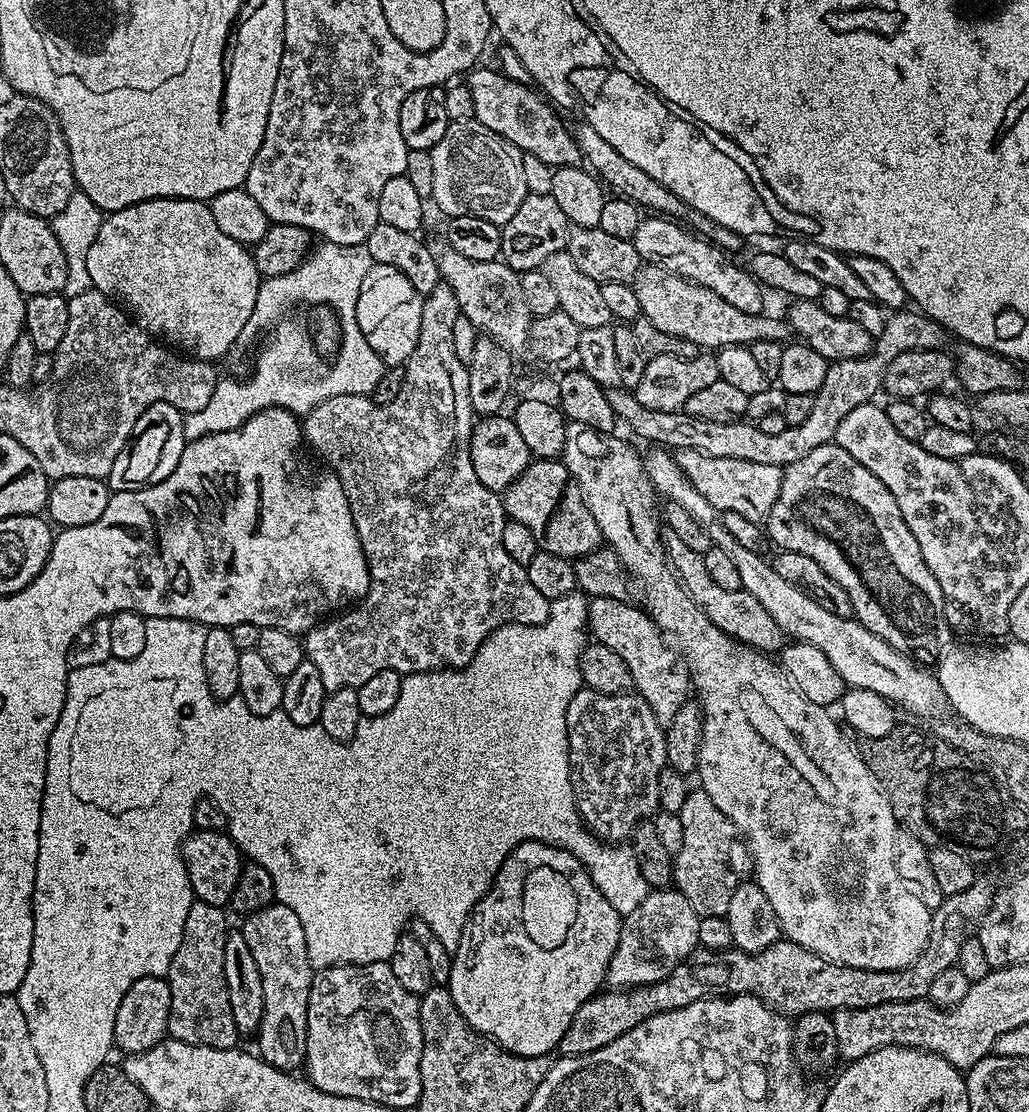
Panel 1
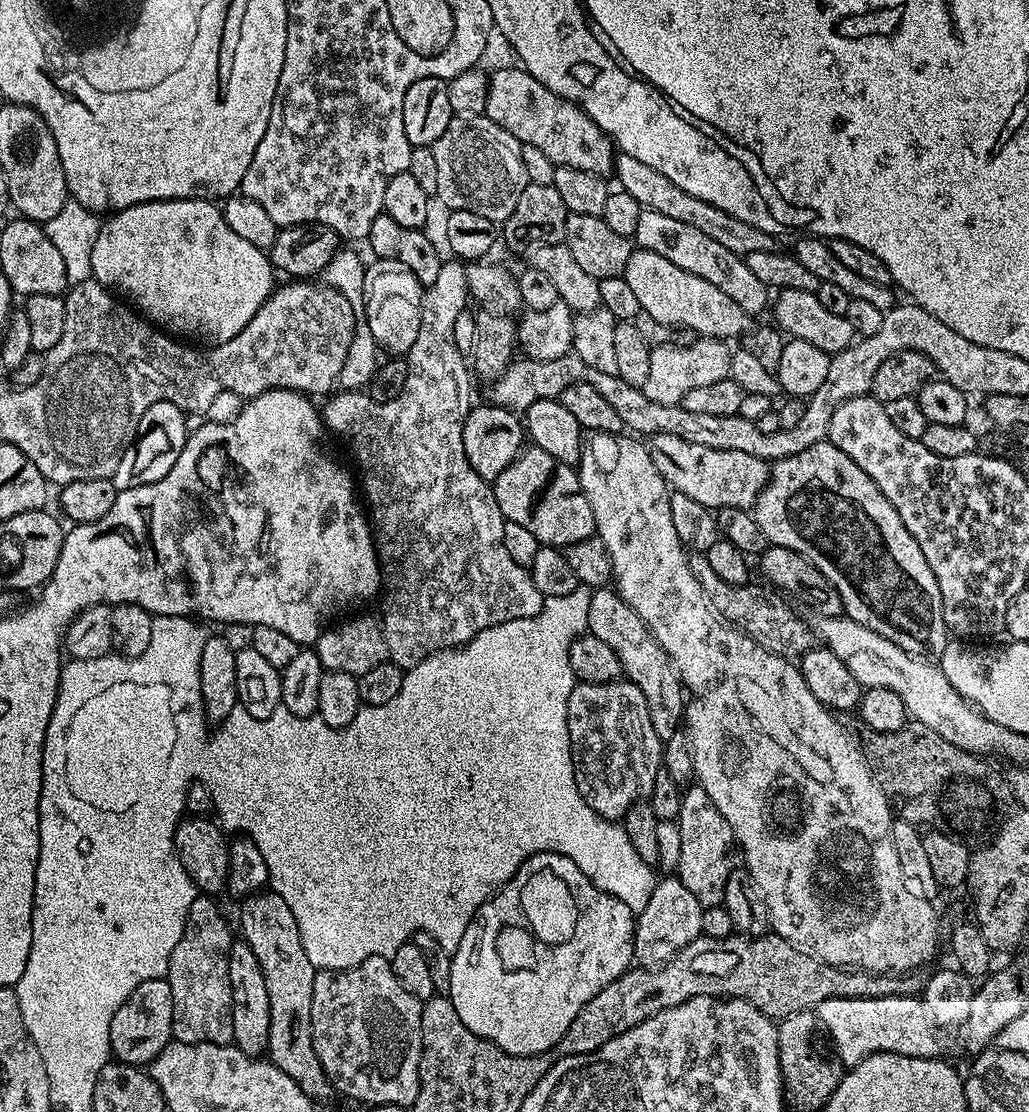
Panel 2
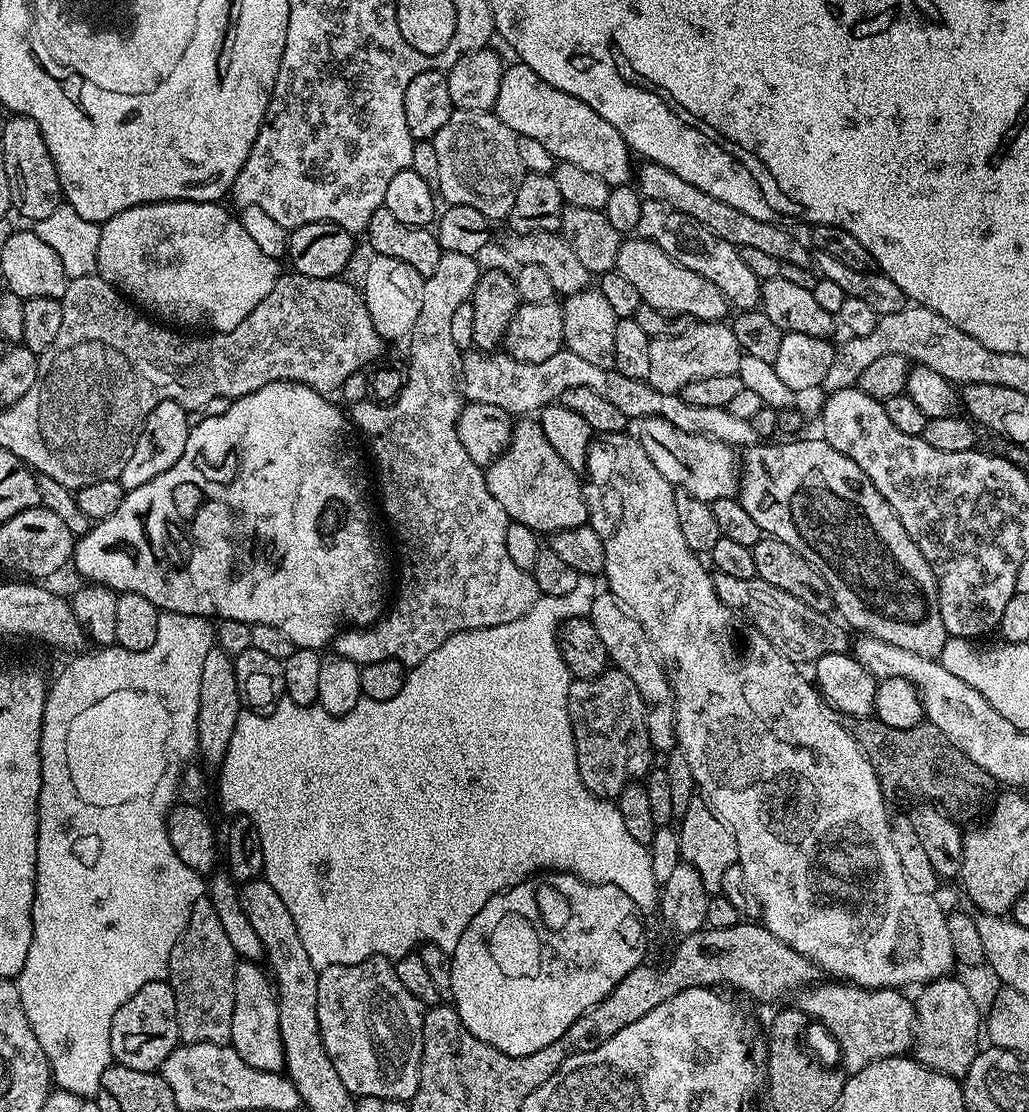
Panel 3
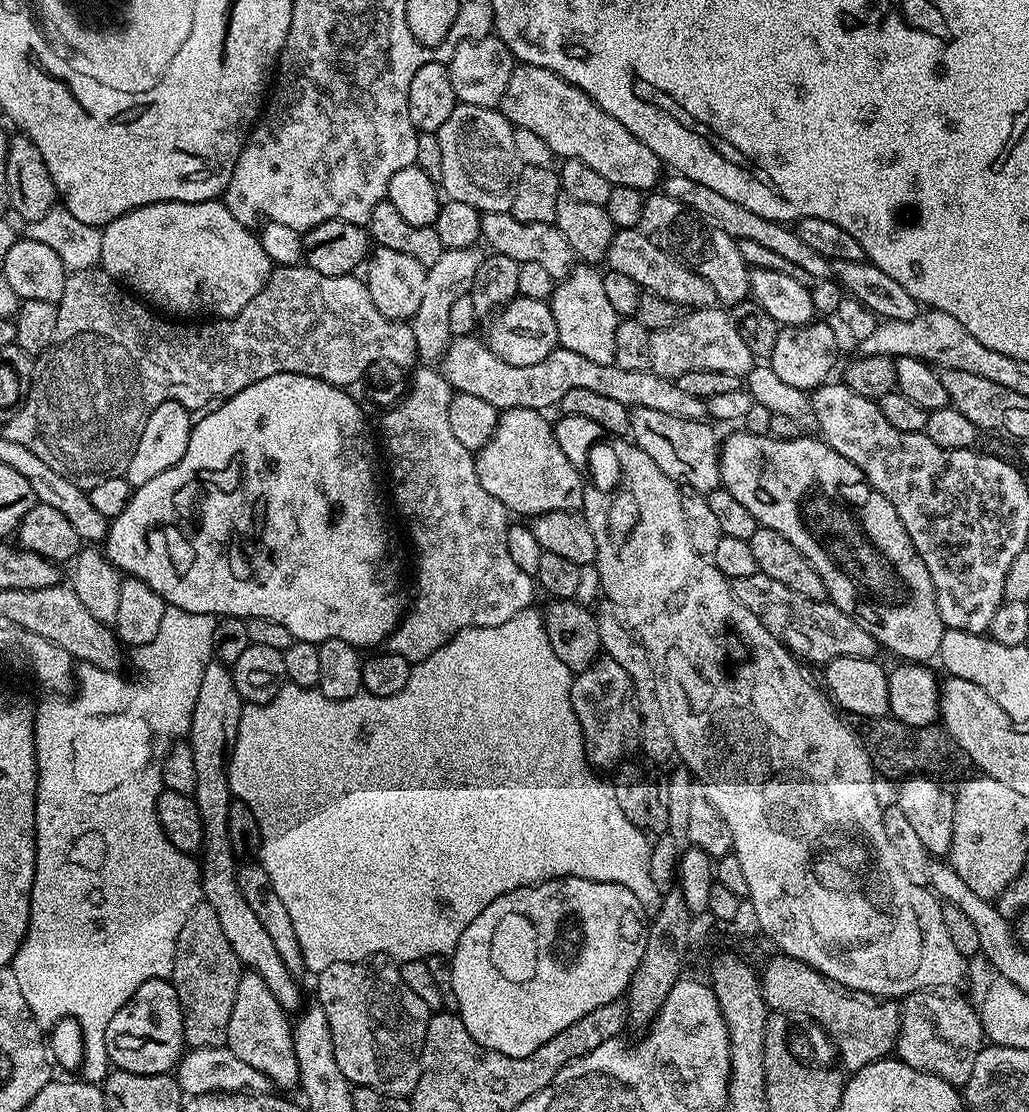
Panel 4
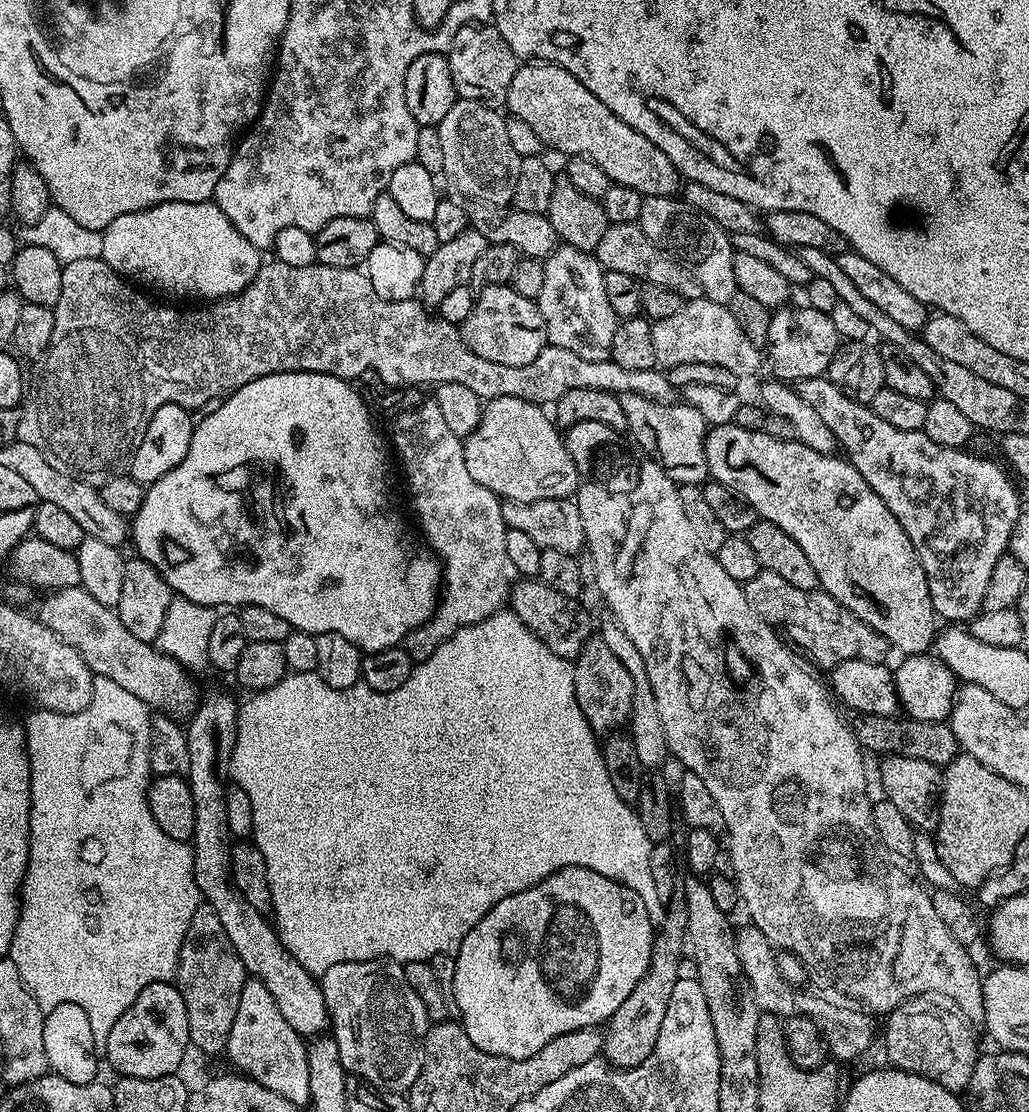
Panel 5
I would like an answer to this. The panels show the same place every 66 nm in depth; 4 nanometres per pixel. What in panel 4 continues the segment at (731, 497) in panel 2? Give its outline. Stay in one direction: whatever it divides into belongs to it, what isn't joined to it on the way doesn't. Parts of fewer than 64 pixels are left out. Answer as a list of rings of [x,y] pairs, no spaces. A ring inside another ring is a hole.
[[[633,408],[631,414],[628,431],[632,443],[637,444],[646,454],[650,454],[650,458],[654,458],[654,466],[658,466],[662,474],[675,480],[677,485],[694,492],[707,494],[721,487],[721,441],[718,436],[716,440],[716,432],[711,428],[711,423],[676,418],[674,414],[662,414],[662,410],[645,408]]]

